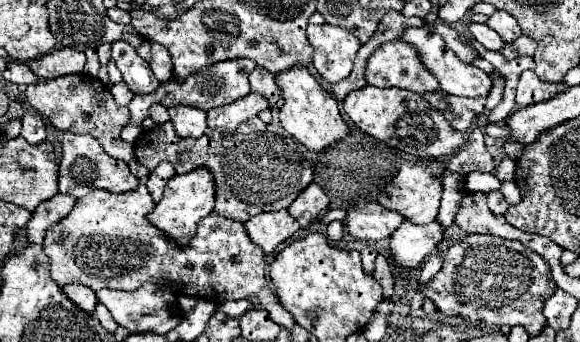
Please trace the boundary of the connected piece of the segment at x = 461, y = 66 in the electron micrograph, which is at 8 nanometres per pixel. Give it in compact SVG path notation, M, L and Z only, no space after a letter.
M423 26L423 28L409 28L403 34L403 40L413 44L421 56L423 56L423 64L435 74L435 78L441 84L441 90L447 94L455 94L455 96L465 96L465 98L479 98L479 96L487 96L493 80L487 72L483 72L481 68L473 66L473 64L465 64L459 58L455 58L453 50L447 50L443 38L439 38L439 34L433 30L433 26Z

